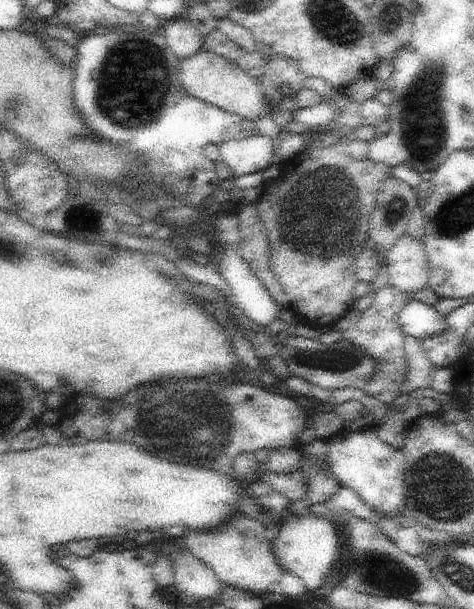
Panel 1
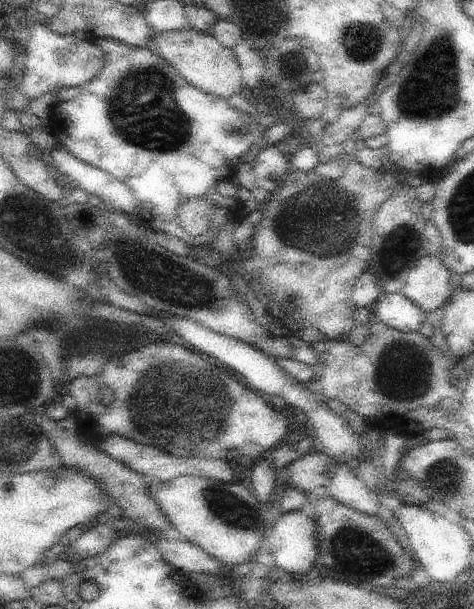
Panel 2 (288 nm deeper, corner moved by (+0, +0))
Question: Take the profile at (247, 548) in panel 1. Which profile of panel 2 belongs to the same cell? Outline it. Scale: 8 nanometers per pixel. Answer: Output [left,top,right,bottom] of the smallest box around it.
[149,476,269,570]

